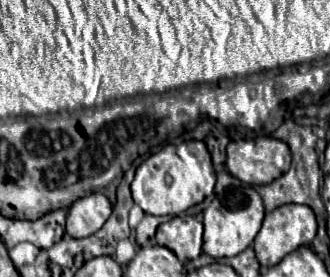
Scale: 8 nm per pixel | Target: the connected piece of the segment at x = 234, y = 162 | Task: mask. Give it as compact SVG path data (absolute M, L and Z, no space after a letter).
M274 137L232 140L226 153L228 171L248 185L266 185L290 167L290 149Z

